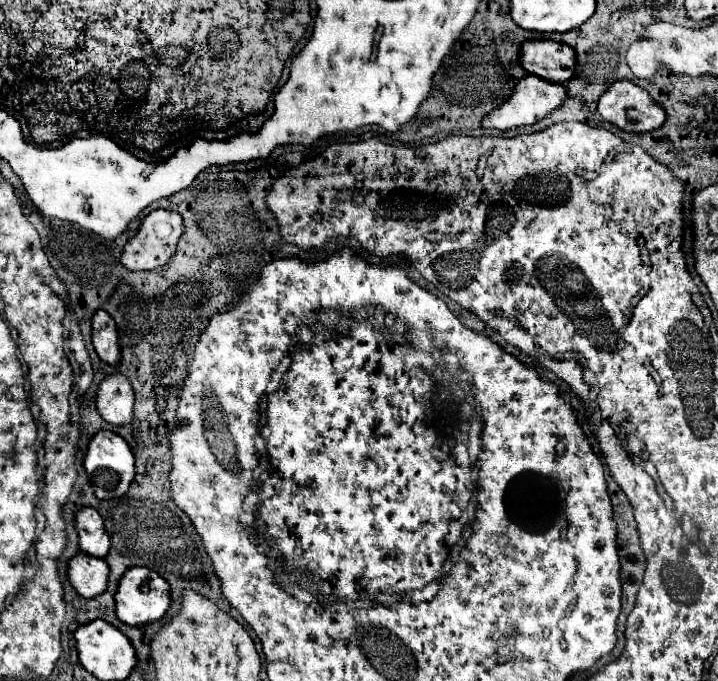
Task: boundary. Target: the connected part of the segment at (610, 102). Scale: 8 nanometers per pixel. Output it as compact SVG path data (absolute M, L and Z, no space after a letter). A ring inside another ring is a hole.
M616 81L598 99L598 113L604 121L628 133L648 133L658 129L666 113L652 97L630 81Z

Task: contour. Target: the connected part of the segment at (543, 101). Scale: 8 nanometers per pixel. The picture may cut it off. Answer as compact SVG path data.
M526 75L524 79L520 79L520 83L516 83L512 95L494 111L490 111L484 119L482 119L482 127L490 127L490 129L514 129L514 127L524 127L524 125L534 125L536 121L544 119L548 113L552 113L554 109L558 109L566 99L566 89L562 85L544 81L536 75Z

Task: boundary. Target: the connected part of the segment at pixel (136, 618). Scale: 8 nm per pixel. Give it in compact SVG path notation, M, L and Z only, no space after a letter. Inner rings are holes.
M128 567L114 595L116 617L126 625L160 619L170 607L170 585L148 567ZM142 587L148 587L144 591Z

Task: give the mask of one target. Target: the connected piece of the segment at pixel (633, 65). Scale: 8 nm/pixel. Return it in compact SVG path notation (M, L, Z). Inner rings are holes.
M646 39L630 45L630 49L626 53L626 61L628 61L632 73L642 79L652 77L660 69L660 63L654 59L654 43L646 41Z

